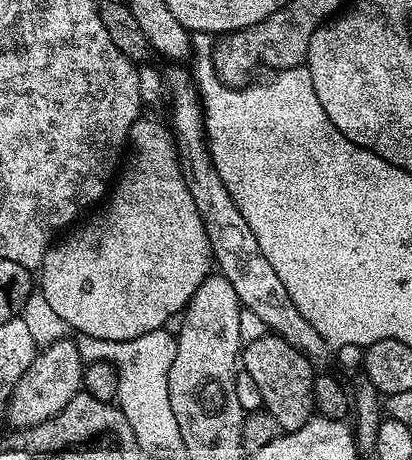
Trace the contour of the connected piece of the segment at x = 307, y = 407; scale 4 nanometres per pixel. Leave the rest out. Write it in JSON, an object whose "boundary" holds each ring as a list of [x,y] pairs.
{"boundary":[[[261,333],[240,351],[240,367],[256,381],[265,411],[276,417],[279,432],[290,432],[300,428],[316,415],[314,410],[315,364],[304,353],[300,353],[288,341],[273,333]]]}

